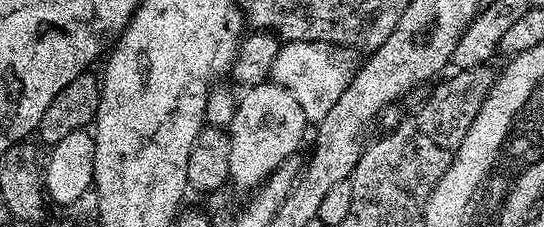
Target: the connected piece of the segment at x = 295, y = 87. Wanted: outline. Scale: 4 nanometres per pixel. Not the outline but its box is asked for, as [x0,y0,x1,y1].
[269,42,359,125]

